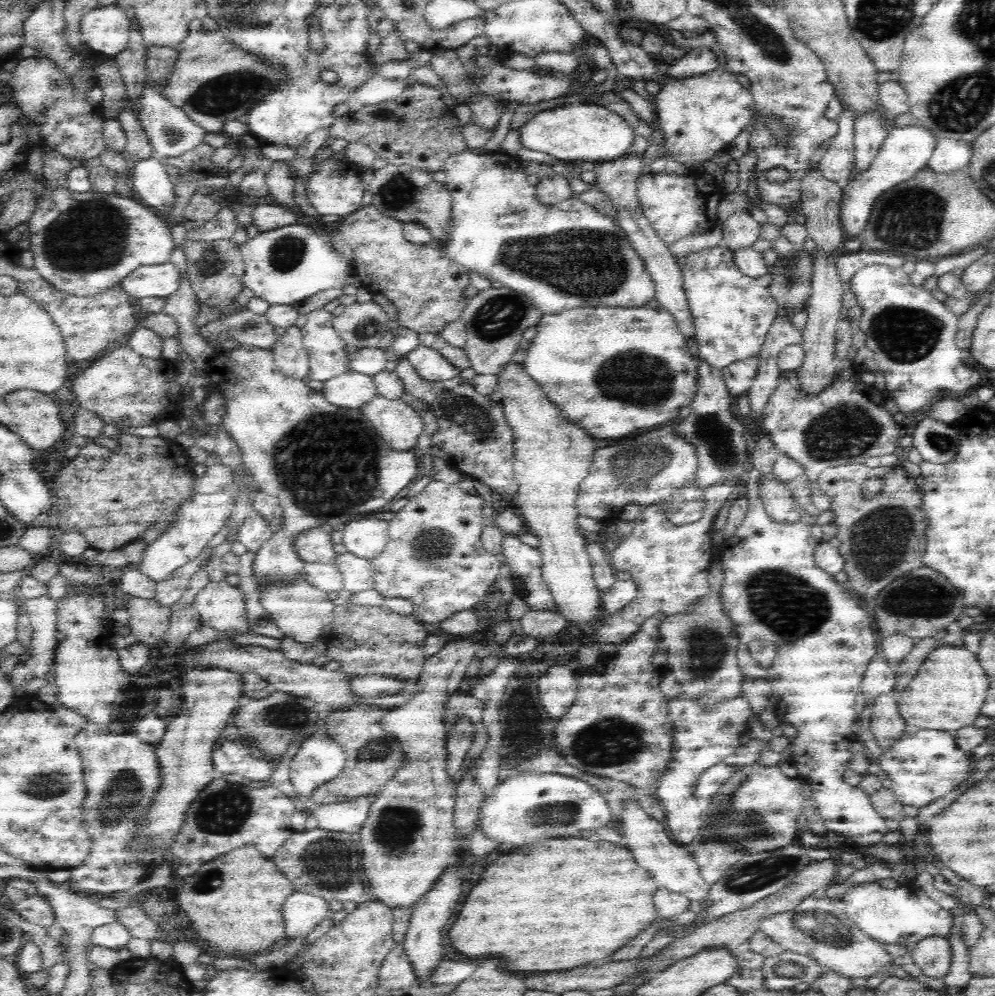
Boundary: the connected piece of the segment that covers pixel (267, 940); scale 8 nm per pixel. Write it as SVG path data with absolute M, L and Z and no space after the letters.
M248 844L201 864L200 870L180 886L176 904L181 917L194 924L200 938L208 940L208 951L213 955L249 956L268 952L272 949L268 946L284 936L282 906L294 892L292 882L280 874L270 858L262 856L254 844Z

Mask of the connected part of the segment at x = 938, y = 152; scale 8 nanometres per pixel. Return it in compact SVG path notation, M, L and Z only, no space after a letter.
M939 138L928 167L937 173L953 173L968 167L972 160L973 144L964 140Z

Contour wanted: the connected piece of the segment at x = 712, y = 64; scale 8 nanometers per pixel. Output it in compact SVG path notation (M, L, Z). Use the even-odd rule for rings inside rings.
M692 49L678 59L665 72L669 80L686 80L692 76L708 74L717 68L719 60L710 49Z

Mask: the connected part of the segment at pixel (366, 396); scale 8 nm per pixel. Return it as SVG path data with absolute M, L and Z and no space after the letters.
M352 371L326 381L322 392L329 404L348 410L363 408L379 396L372 376Z

